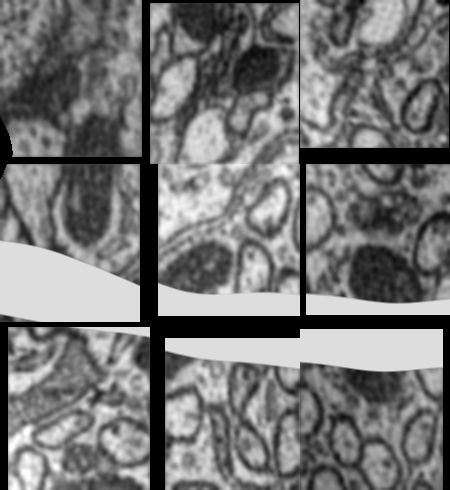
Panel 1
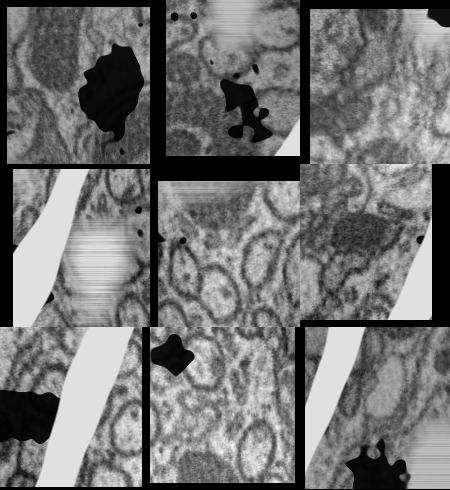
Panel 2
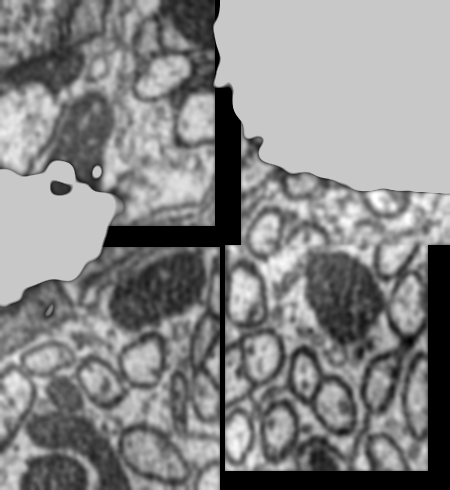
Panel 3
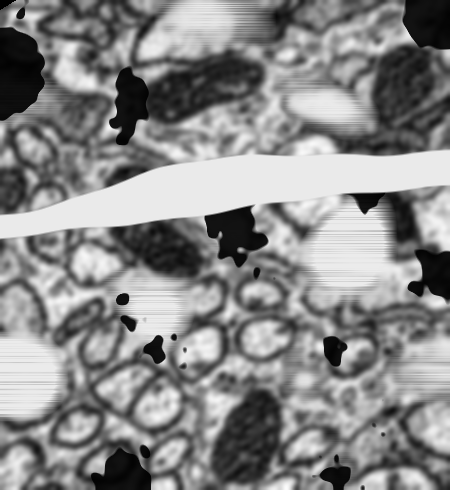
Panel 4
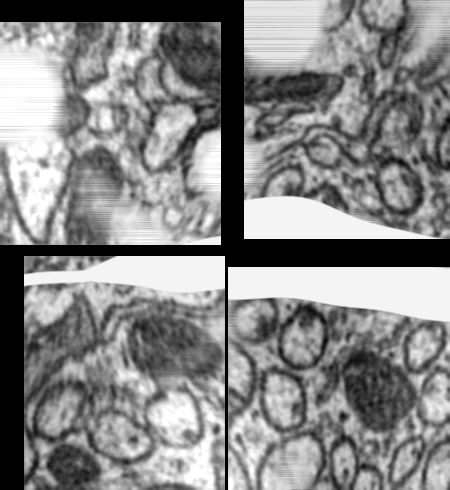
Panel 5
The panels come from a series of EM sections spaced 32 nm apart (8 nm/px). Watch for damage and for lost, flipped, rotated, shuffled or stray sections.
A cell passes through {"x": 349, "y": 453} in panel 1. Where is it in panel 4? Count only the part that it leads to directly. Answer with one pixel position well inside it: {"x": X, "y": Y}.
{"x": 166, "y": 459}

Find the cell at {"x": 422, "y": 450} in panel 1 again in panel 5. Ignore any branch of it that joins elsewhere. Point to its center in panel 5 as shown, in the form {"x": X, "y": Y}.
{"x": 406, "y": 458}

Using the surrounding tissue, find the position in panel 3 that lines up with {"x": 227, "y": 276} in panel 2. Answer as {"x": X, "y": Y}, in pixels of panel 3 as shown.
{"x": 347, "y": 395}

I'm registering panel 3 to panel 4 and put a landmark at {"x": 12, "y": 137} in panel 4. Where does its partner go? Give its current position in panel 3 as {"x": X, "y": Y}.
{"x": 26, "y": 367}

